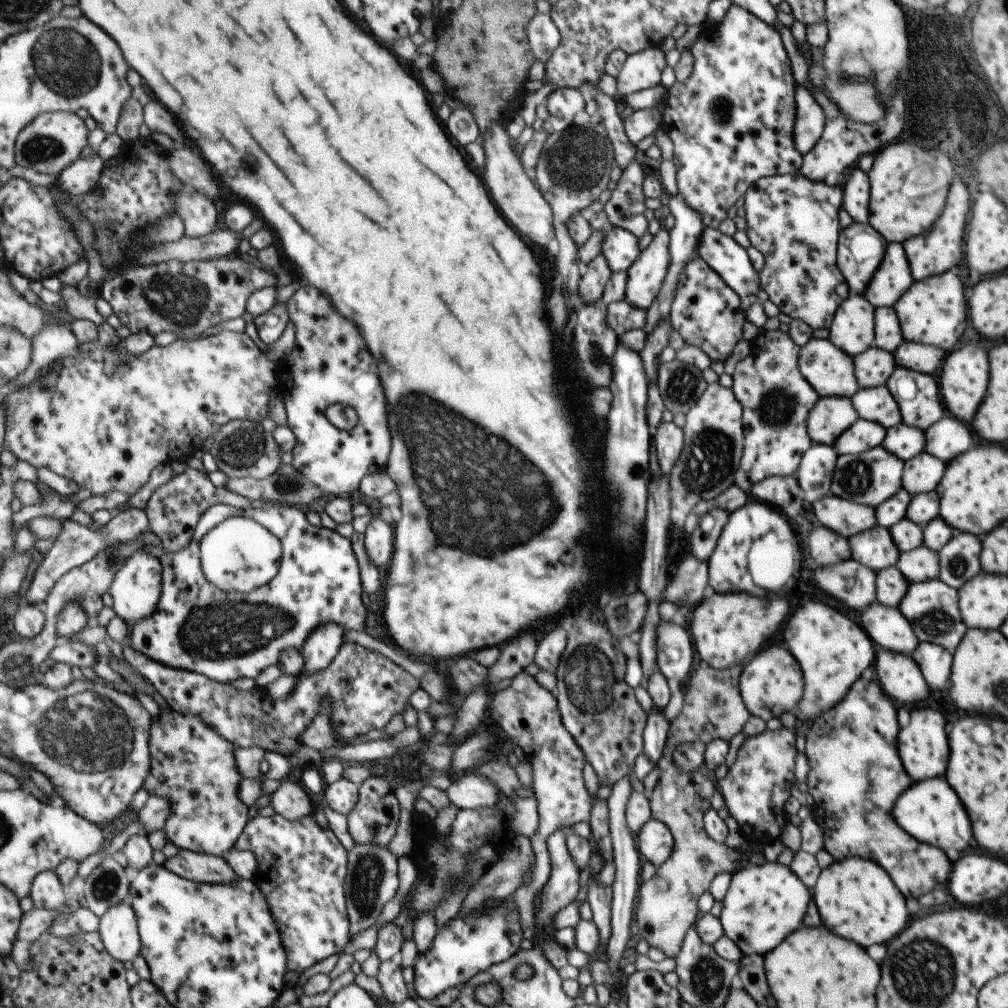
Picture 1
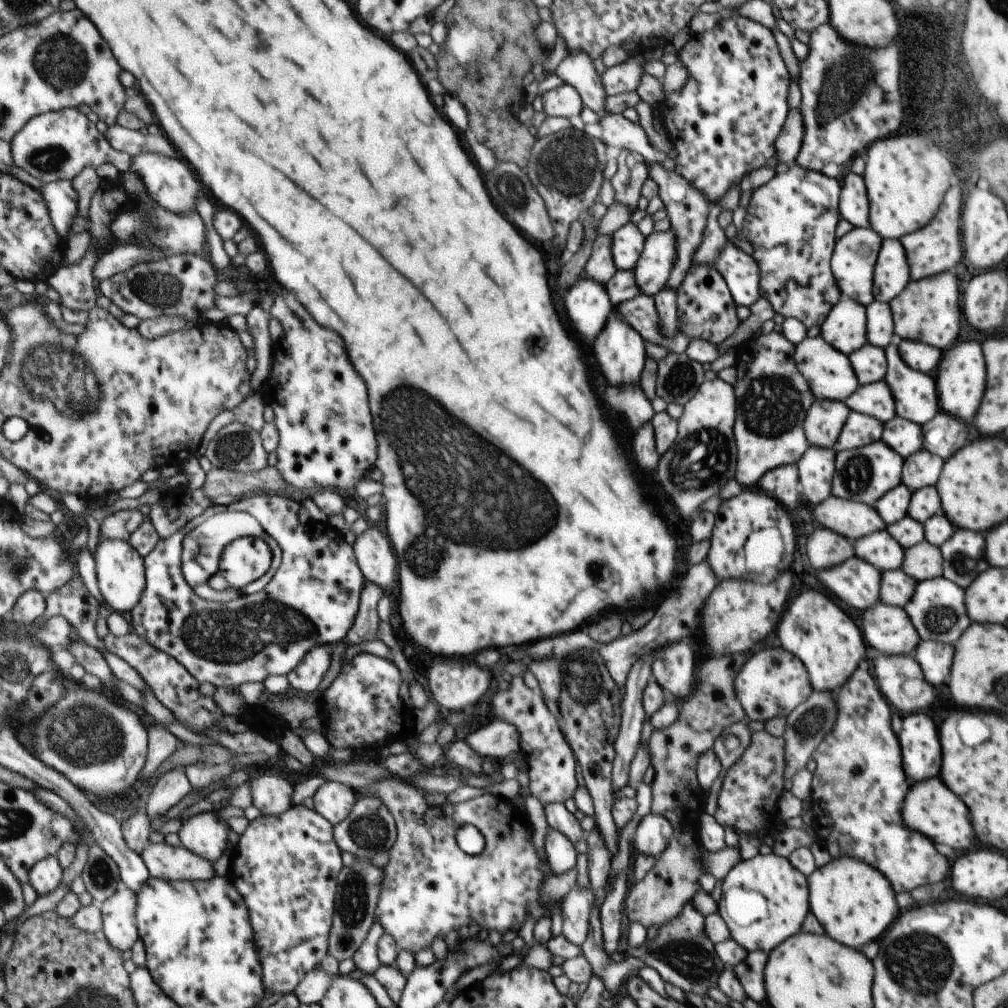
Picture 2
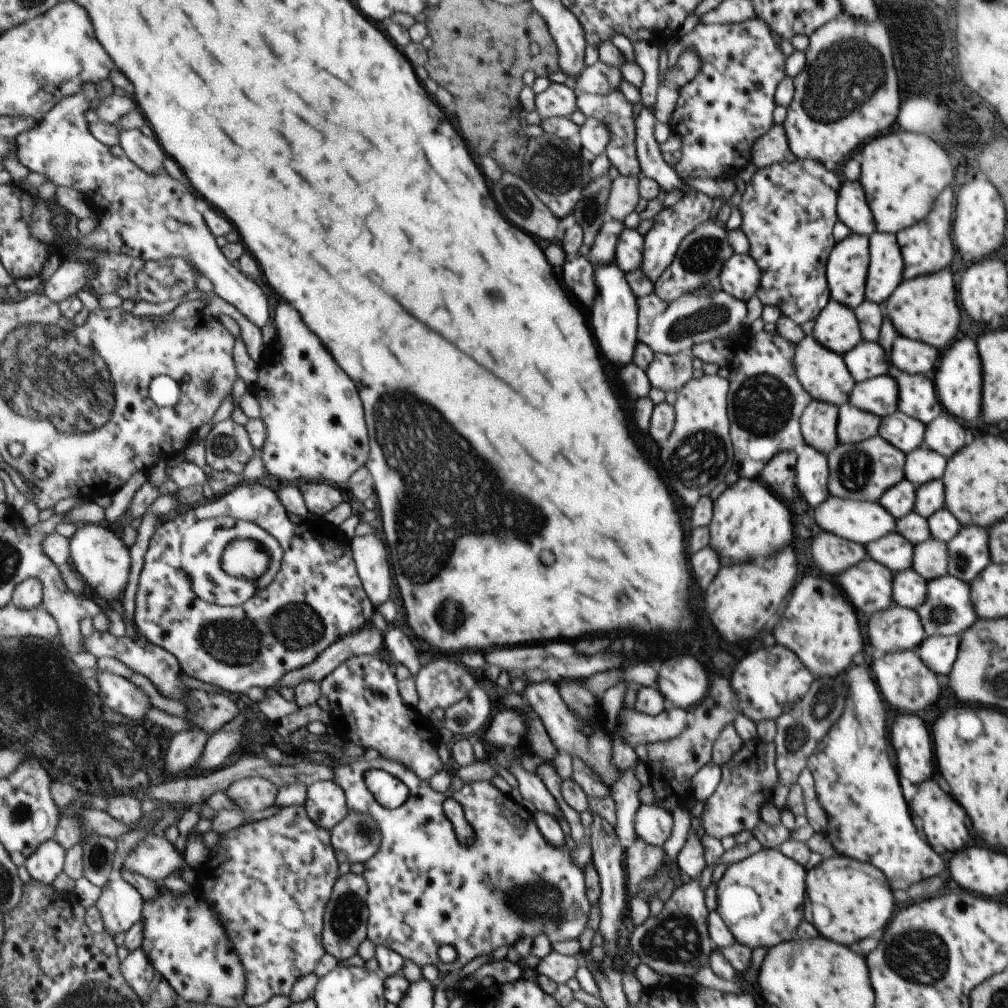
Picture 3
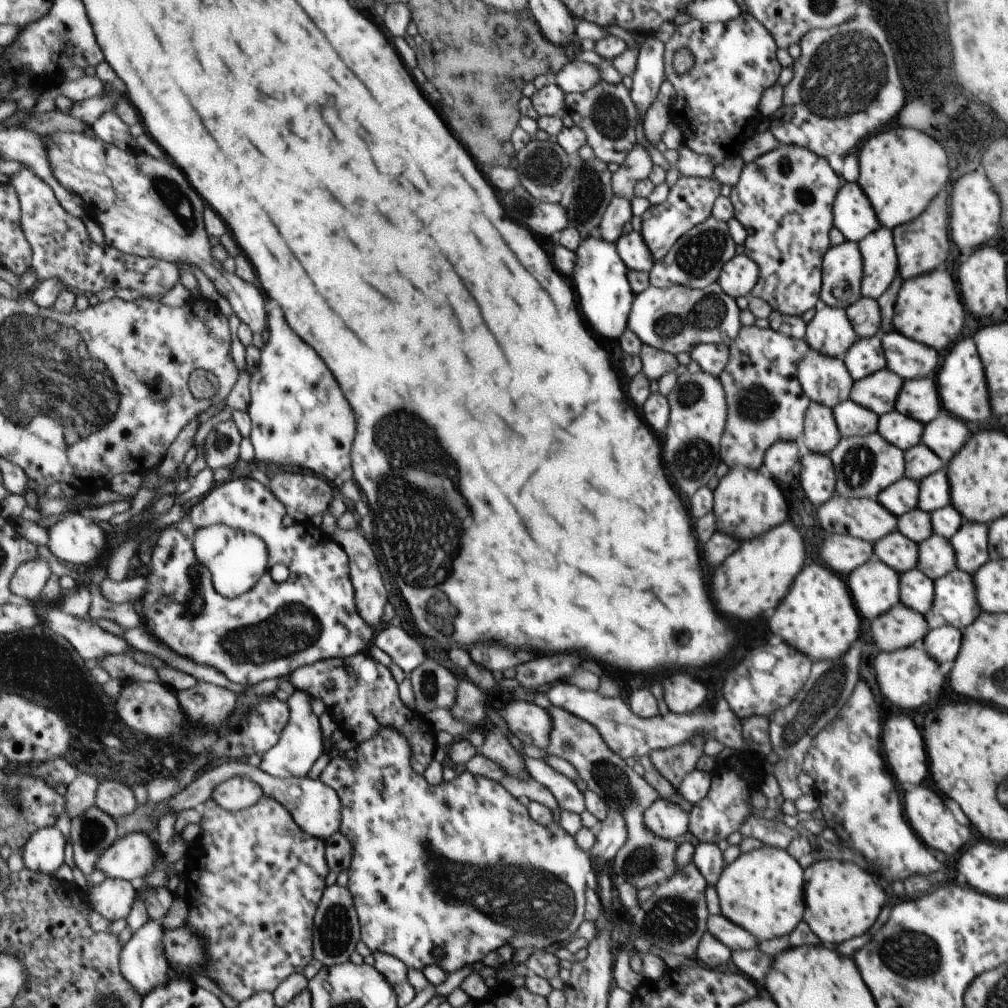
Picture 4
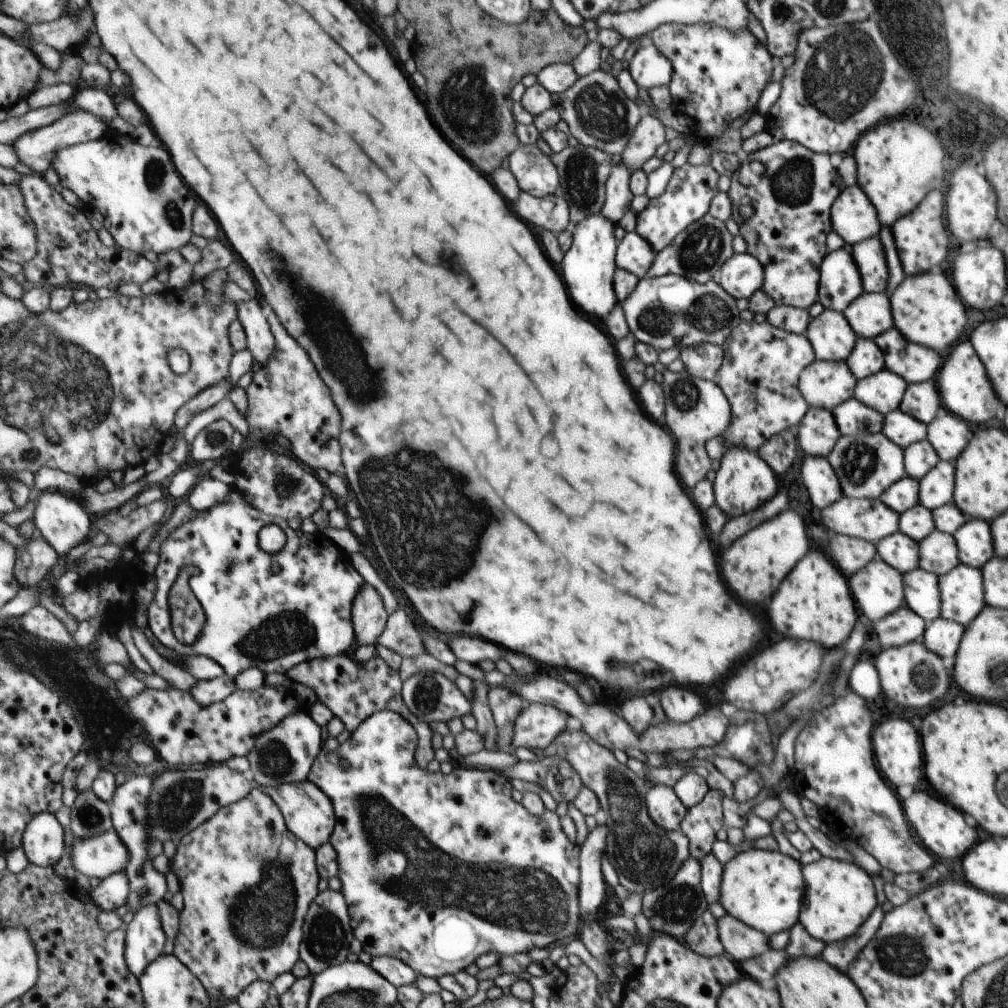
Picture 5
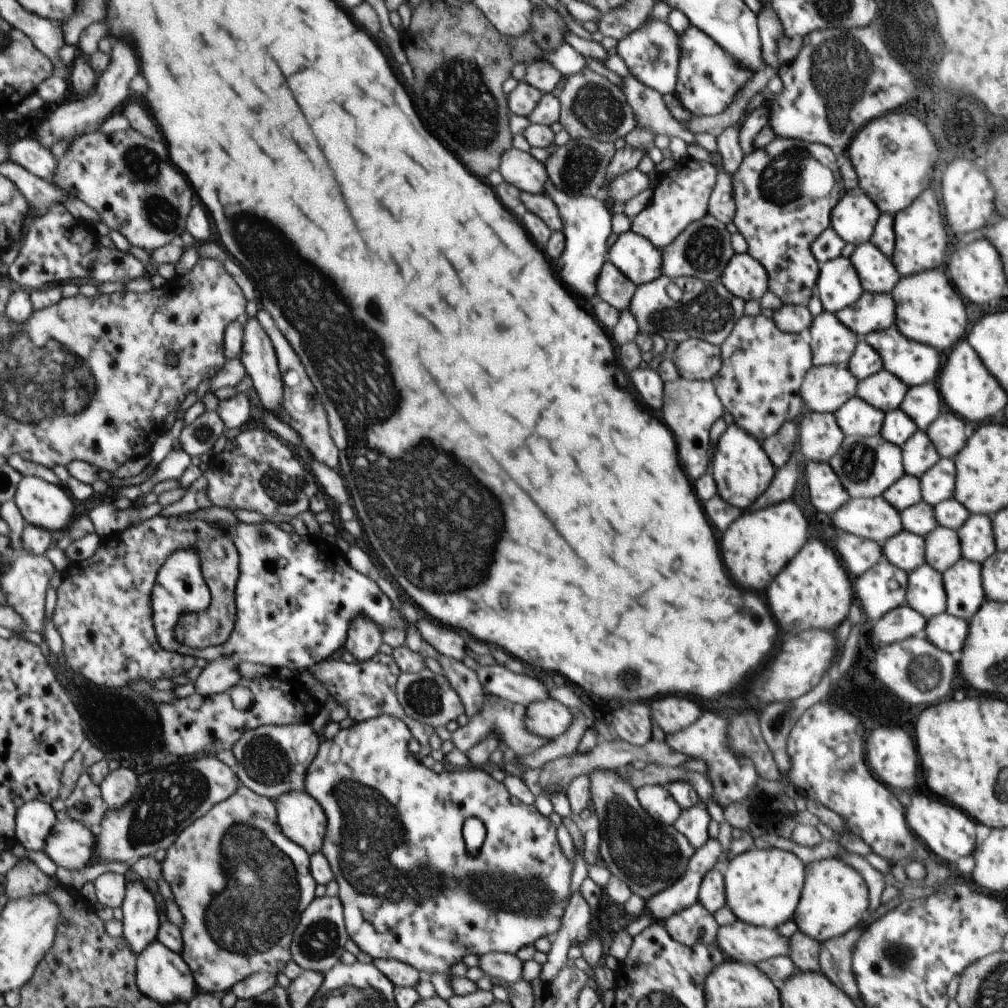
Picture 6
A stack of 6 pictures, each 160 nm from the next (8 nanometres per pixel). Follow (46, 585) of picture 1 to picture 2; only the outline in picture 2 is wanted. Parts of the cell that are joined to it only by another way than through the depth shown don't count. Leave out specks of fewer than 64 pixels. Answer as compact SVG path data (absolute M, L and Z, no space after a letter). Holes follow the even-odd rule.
M137 508L117 511L105 518L99 526L99 538L107 541L129 541L132 534L145 522L146 514Z

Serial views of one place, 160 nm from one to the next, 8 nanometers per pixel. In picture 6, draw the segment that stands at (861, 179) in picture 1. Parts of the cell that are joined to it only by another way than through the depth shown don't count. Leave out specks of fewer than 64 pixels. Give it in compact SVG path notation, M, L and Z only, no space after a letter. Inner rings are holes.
M857 186L845 191L831 209L831 228L853 246L870 240L880 212Z

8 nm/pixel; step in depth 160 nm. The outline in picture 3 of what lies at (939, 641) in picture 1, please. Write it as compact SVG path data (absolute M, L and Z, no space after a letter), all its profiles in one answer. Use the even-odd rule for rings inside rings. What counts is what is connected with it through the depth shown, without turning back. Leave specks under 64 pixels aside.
M950 575L941 576L927 582L928 594L917 612L921 612L921 620L925 620L925 631L929 636L960 636L971 624L976 623L975 610L969 599L969 586L964 581Z

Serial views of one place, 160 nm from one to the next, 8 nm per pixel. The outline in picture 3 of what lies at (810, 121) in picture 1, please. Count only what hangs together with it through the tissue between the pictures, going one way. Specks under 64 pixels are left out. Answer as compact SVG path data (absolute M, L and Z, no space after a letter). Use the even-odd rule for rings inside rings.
M775 124L768 132L765 132L765 135L753 142L751 160L758 169L775 164L775 162L781 162L785 152L788 152L788 148L785 134L783 134L783 126Z

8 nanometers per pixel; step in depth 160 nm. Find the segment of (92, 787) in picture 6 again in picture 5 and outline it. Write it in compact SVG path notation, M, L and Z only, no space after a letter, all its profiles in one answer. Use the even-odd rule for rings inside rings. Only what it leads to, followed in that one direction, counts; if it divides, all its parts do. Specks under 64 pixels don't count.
M92 790L78 793L71 807L72 832L77 839L97 838L116 830L109 804L101 800Z

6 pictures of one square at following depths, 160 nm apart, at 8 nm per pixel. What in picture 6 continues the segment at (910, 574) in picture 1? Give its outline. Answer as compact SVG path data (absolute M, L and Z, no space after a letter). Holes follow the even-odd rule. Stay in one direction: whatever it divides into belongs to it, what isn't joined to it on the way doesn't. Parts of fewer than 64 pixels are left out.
M937 525L931 534L924 536L924 559L937 572L942 573L961 558L959 534L953 529L943 528Z

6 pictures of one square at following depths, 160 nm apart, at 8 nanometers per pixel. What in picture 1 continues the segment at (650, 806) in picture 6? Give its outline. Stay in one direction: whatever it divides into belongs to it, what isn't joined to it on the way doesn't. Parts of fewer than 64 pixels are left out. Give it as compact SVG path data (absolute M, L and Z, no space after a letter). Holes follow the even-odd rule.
M651 818L637 833L637 852L643 861L657 868L672 854L675 841L665 823Z

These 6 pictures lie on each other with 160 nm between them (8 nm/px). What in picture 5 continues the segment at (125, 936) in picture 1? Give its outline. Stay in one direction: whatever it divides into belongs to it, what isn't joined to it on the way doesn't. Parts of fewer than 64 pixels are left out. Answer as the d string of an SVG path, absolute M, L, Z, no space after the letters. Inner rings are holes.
M126 872L115 873L101 880L100 884L91 890L92 901L101 911L112 911L128 904L130 897L130 878Z

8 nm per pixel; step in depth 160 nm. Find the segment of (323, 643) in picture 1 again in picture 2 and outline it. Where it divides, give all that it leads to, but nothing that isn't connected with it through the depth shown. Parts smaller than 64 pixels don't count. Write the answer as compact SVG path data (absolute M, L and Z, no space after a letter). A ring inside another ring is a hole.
M329 644L319 645L313 648L295 671L291 671L286 678L289 686L296 691L304 693L315 692L325 676L325 672L331 668L333 646Z

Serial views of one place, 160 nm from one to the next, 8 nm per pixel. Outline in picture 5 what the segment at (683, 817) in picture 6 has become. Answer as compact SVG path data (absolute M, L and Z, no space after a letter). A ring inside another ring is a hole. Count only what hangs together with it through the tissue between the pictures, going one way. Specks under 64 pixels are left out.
M709 789L701 802L687 809L678 828L688 837L689 854L698 861L710 852L717 832L723 828L722 796L721 791Z

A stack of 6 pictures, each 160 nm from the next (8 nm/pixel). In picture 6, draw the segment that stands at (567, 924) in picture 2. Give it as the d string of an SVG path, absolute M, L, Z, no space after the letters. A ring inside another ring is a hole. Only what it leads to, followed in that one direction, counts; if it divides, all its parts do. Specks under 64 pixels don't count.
M377 715L375 718L353 724L341 729L331 740L323 740L316 759L308 768L306 791L314 796L328 815L328 833L325 836L323 854L327 856L335 880L339 884L339 898L344 905L345 926L350 939L357 944L361 952L373 959L391 959L403 961L411 965L422 976L429 974L450 975L449 968L460 962L466 955L477 957L491 953L507 953L515 955L521 947L532 944L547 934L554 934L563 921L565 908L568 907L569 880L573 862L569 862L559 844L556 843L556 828L549 822L549 817L540 815L535 805L523 803L511 804L508 789L503 783L495 782L487 772L471 766L471 770L444 770L435 773L421 766L415 756L407 750L407 742L411 732L404 721L391 715ZM477 817L485 830L485 840L475 858L467 854L462 838L462 825L467 818Z

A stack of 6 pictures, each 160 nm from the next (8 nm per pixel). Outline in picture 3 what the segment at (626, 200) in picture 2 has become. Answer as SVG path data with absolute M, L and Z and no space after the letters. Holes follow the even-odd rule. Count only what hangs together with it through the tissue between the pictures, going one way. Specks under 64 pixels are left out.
M616 89L605 95L579 93L576 101L577 111L585 118L593 118L603 122L609 130L609 141L605 144L605 155L611 166L617 170L620 176L636 176L640 173L634 148L633 108L623 94Z

